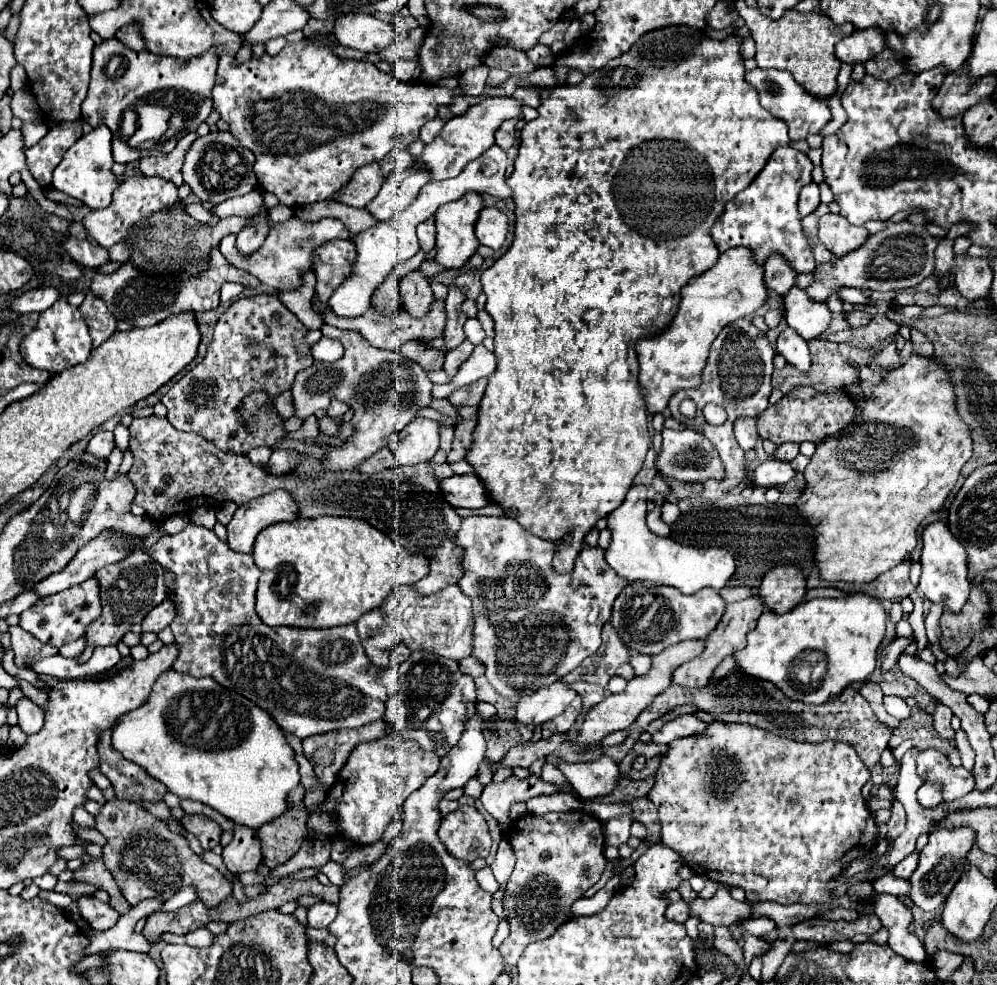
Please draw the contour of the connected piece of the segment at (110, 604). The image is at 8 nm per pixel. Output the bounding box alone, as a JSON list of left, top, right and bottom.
[79,550,167,662]

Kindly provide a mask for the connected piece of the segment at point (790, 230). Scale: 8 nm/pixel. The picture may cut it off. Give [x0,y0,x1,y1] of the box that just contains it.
[711,148,815,274]

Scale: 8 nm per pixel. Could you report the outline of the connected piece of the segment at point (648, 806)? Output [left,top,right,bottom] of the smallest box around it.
[631,796,659,844]

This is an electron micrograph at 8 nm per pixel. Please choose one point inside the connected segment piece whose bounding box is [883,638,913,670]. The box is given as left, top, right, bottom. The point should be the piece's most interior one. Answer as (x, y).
(895, 649)

